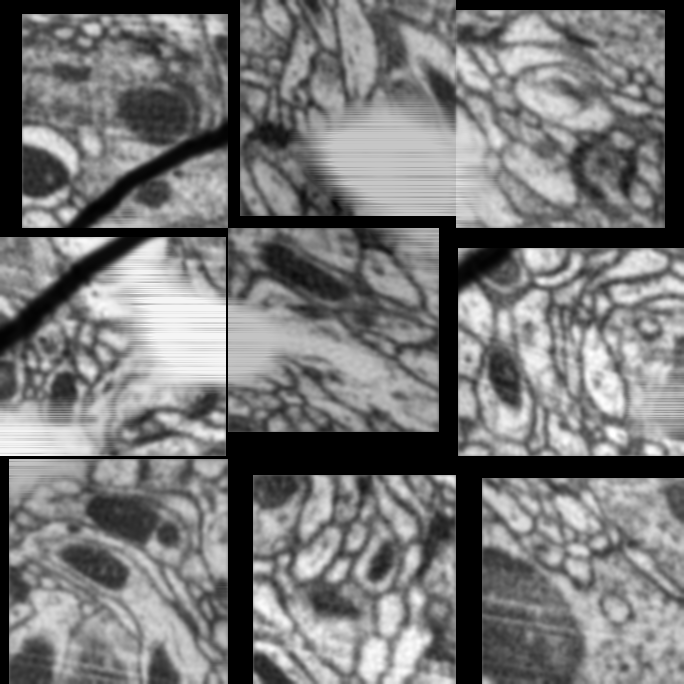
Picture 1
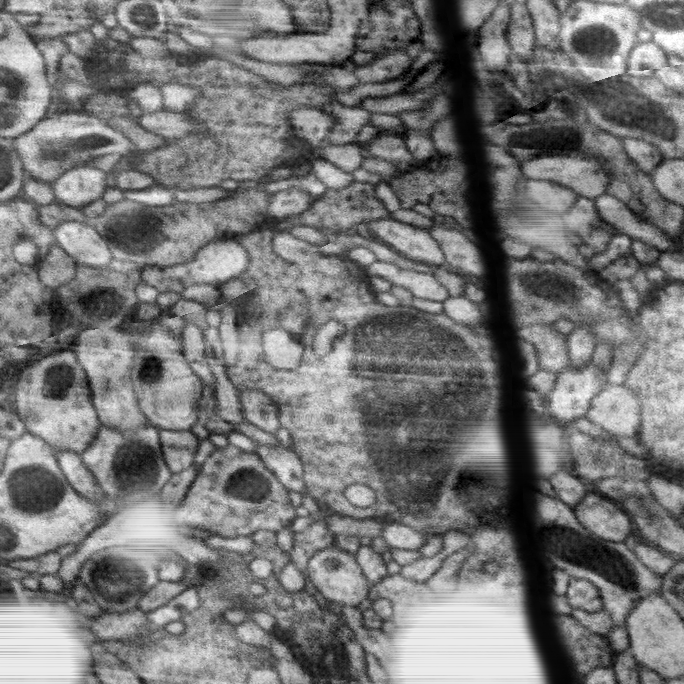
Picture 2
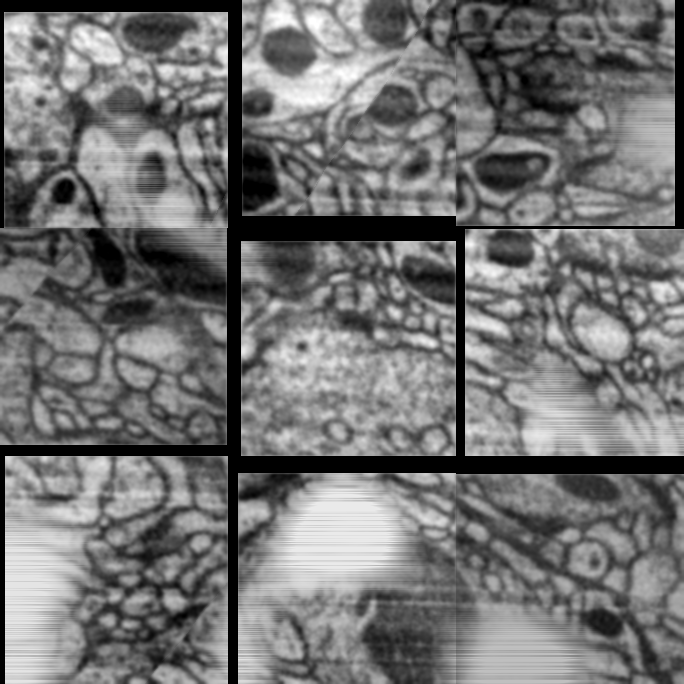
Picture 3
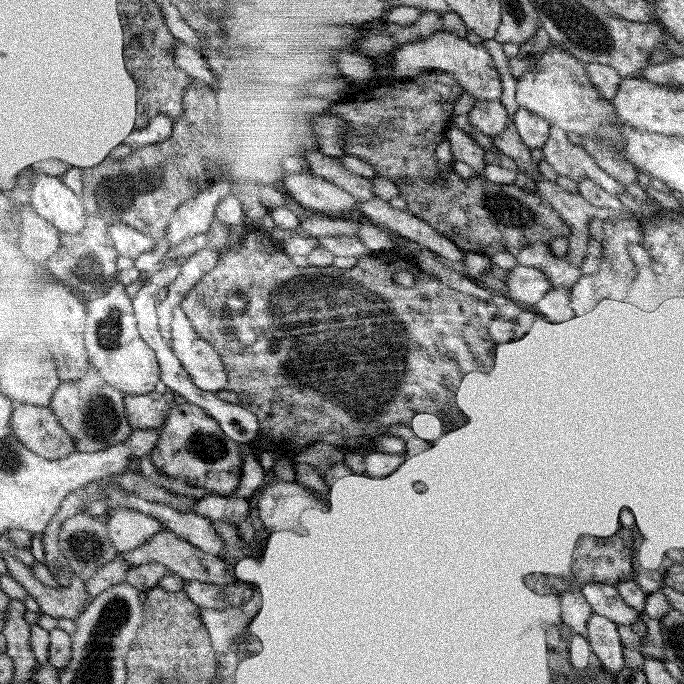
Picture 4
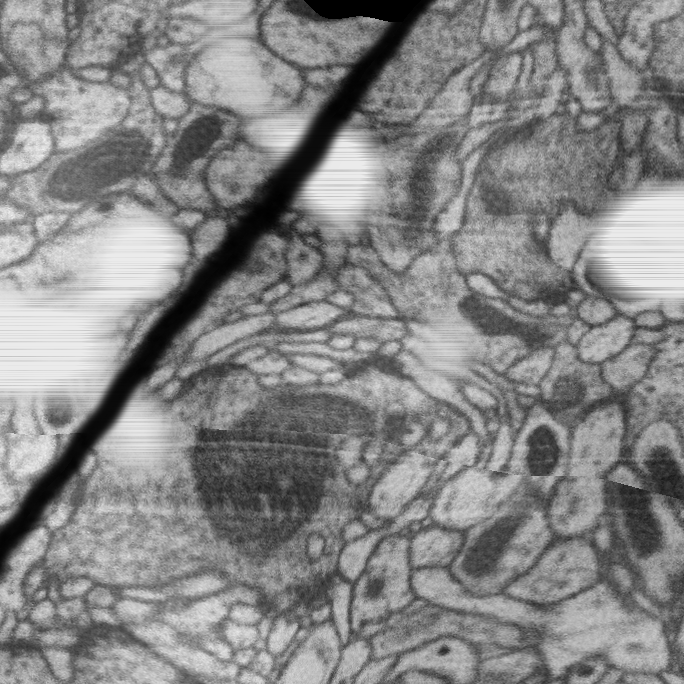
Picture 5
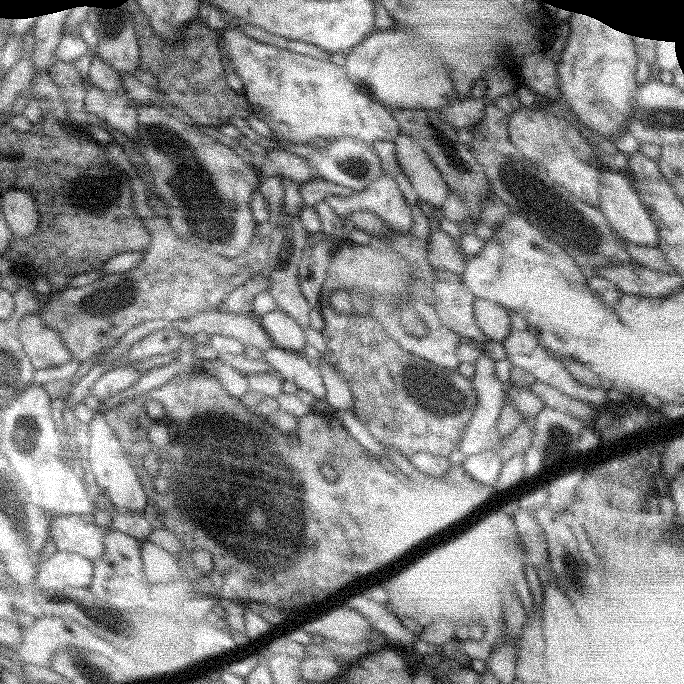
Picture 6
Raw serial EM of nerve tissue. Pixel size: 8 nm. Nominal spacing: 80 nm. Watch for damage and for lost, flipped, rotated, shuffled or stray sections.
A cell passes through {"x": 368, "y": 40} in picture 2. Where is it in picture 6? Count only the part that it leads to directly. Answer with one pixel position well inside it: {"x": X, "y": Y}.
{"x": 291, "y": 95}

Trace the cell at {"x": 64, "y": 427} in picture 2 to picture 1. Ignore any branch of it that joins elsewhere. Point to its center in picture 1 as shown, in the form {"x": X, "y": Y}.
{"x": 464, "y": 350}

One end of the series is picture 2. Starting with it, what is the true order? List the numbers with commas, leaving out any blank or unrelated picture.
2, 3, 4, 5, 6, 1

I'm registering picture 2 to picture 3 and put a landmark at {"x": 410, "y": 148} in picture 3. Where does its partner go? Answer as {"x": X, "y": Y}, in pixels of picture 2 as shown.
{"x": 133, "y": 618}

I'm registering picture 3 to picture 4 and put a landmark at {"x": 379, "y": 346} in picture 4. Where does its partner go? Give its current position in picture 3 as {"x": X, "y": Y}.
{"x": 453, "y": 634}

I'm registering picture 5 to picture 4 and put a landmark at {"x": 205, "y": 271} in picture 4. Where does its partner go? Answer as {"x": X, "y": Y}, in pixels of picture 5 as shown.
{"x": 444, "y": 397}

